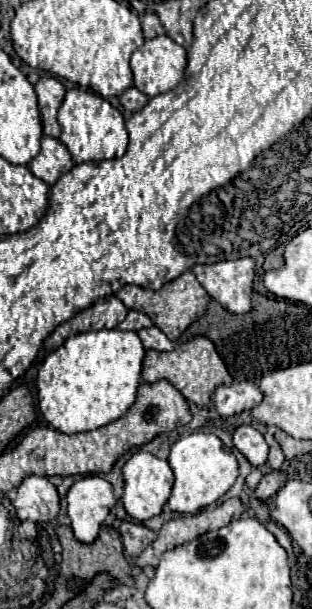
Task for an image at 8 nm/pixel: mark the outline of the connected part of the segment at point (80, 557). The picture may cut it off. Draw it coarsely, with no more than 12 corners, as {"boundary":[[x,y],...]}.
{"boundary":[[104,525],[90,545],[70,527],[58,527],[62,557],[72,575],[92,581],[96,573],[114,573],[134,585],[124,561],[122,541]]}

